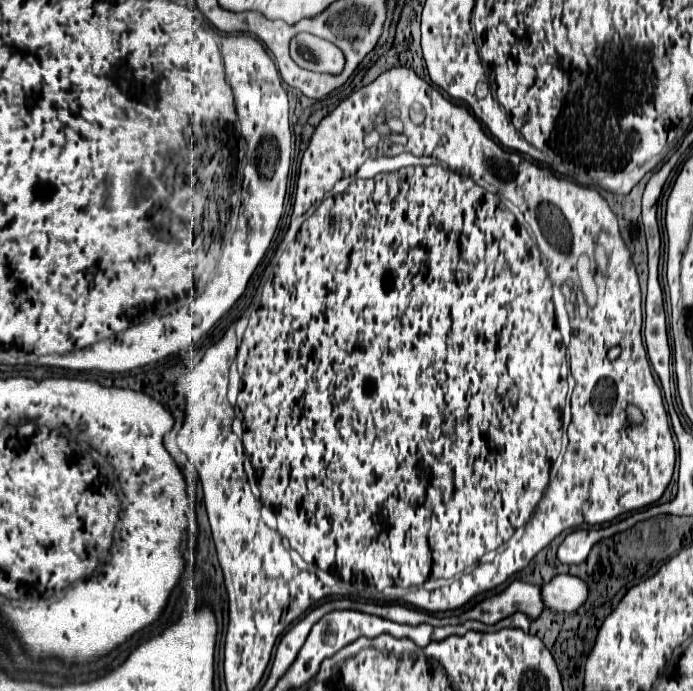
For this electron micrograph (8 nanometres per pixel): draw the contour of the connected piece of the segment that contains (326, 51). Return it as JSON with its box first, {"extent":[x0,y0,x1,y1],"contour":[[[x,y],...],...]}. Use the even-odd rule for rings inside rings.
{"extent":[291,32,345,74],"contour":[[[305,32],[291,40],[291,58],[301,68],[327,74],[339,74],[345,64],[343,52],[335,44]]]}

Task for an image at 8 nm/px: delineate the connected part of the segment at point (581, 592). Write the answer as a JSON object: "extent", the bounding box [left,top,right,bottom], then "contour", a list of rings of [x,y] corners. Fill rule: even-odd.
{"extent":[541,574,587,612],"contour":[[[561,574],[541,586],[545,608],[553,612],[575,612],[587,600],[587,584],[575,576]]]}

